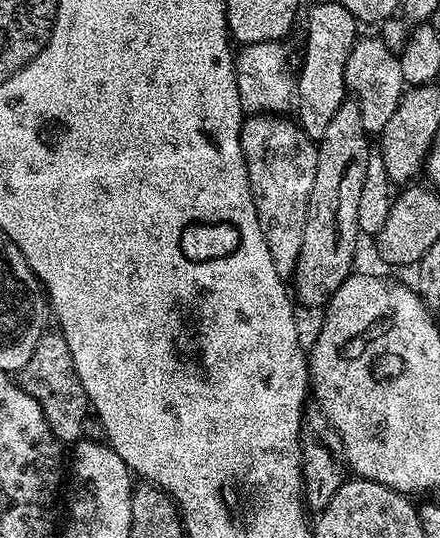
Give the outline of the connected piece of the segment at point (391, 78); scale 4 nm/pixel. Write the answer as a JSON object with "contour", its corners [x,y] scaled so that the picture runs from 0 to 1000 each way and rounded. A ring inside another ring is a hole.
{"contour":[[[861,69],[827,72],[811,76],[786,113],[782,151],[786,167],[818,195],[830,245],[841,251],[861,251],[889,216],[905,204],[923,156],[909,108],[895,93],[880,89]]]}

